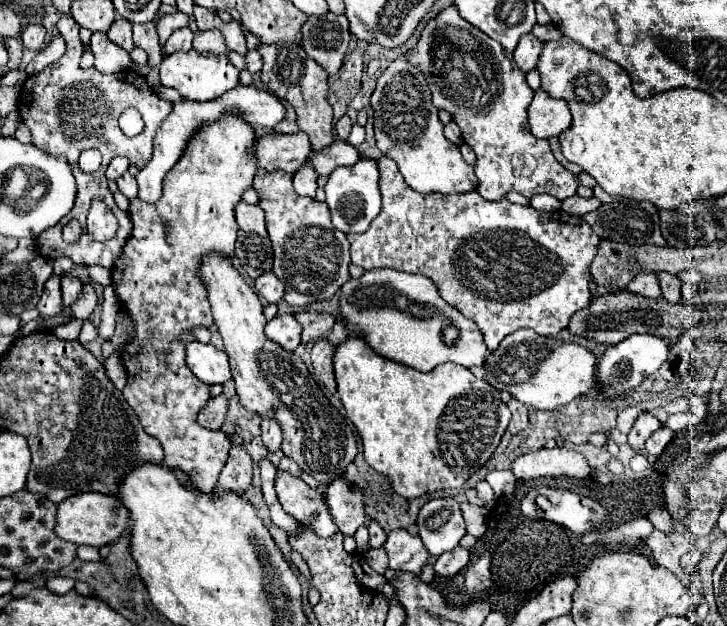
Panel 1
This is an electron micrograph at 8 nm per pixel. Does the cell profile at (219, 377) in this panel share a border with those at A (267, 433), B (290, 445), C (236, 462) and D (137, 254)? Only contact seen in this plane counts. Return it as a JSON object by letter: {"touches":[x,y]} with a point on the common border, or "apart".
{"A":"apart","B":{"touches":[229,362]},"C":"apart","D":{"touches":[188,366]}}

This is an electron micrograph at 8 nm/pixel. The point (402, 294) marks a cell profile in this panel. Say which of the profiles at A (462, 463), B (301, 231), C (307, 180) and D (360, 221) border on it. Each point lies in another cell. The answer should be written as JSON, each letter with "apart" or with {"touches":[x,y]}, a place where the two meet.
{"A":{"touches":[403,363]},"B":{"touches":[344,283]},"C":"apart","D":"apart"}

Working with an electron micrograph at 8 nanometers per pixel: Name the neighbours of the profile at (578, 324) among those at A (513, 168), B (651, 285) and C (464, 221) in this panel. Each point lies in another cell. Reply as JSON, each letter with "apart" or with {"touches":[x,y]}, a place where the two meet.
{"A":"apart","B":{"touches":[642,295]},"C":{"touches":[578,310]}}

